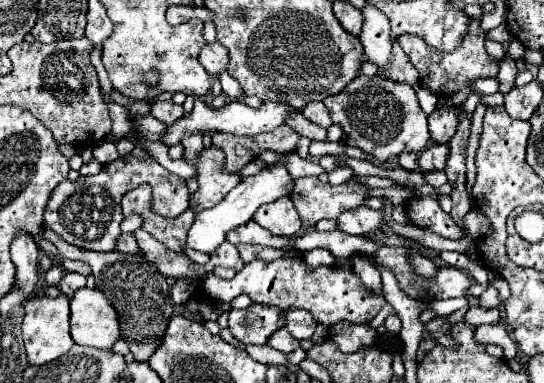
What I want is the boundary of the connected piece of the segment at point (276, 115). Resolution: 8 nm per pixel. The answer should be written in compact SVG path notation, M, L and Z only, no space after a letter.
M196 99L194 111L190 115L182 117L180 121L176 121L174 125L170 125L162 143L164 145L176 145L176 143L180 143L184 133L192 133L192 131L202 131L202 133L206 133L206 131L226 131L226 133L234 133L234 135L258 135L262 131L272 131L274 127L282 125L288 119L288 115L292 115L292 113L300 113L300 109L294 109L284 101L270 101L268 99L268 101L262 101L262 105L258 109L252 109L252 107L242 105L238 101L230 101L222 109L210 109L204 101Z

